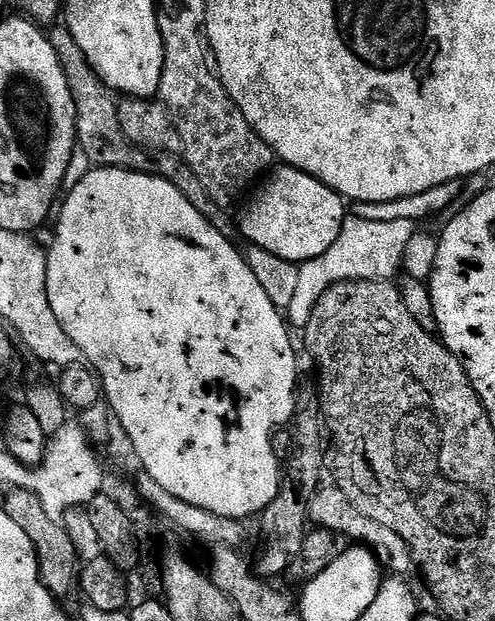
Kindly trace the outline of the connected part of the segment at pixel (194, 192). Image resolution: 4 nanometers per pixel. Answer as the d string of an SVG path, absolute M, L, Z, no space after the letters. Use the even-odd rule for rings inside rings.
M52 26L49 31L49 38L57 53L57 61L61 61L65 81L69 81L69 93L73 93L75 120L77 121L77 129L75 130L77 147L78 150L85 153L85 157L89 157L92 168L112 167L122 171L136 171L142 175L152 175L158 179L169 181L174 187L181 189L181 193L191 202L193 209L201 212L214 227L224 233L230 232L230 227L231 230L233 227L232 216L208 197L206 189L197 179L197 173L193 173L193 169L189 169L189 165L182 157L175 153L145 151L142 147L135 146L133 141L129 141L129 137L125 137L119 124L116 100L110 99L112 96L108 94L109 88L103 84L101 77L97 77L97 73L89 65L85 53L81 53L73 33L69 33L67 26Z

